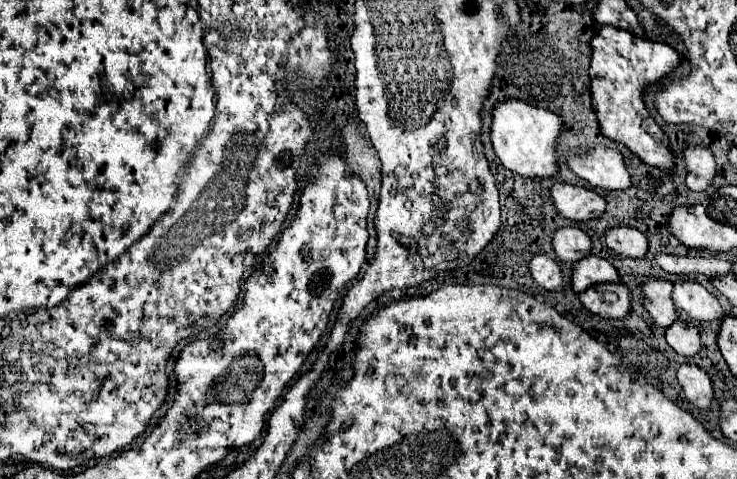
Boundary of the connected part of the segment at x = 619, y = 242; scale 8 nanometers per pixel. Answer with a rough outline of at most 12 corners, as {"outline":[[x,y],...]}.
{"outline":[[610,227],[606,247],[624,257],[648,253],[646,235],[634,227]]}

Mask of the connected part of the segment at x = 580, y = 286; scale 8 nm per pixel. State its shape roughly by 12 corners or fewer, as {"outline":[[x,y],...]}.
{"outline":[[586,255],[572,267],[572,289],[582,293],[594,283],[618,281],[602,257]]}

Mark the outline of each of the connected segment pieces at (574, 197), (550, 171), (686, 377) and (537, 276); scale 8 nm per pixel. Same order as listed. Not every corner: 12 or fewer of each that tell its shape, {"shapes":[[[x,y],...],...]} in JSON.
{"shapes":[[[570,183],[550,187],[556,211],[570,221],[604,213],[594,189]],[[506,99],[492,109],[490,141],[522,177],[558,173],[562,121]],[[684,363],[676,379],[686,399],[710,407],[714,391],[700,367]],[[544,253],[530,261],[532,279],[550,291],[562,287],[558,263]]]}

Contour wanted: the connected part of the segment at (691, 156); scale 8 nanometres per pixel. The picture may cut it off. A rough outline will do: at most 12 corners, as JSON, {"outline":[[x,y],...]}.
{"outline":[[684,147],[686,185],[706,191],[716,175],[708,147]]}

